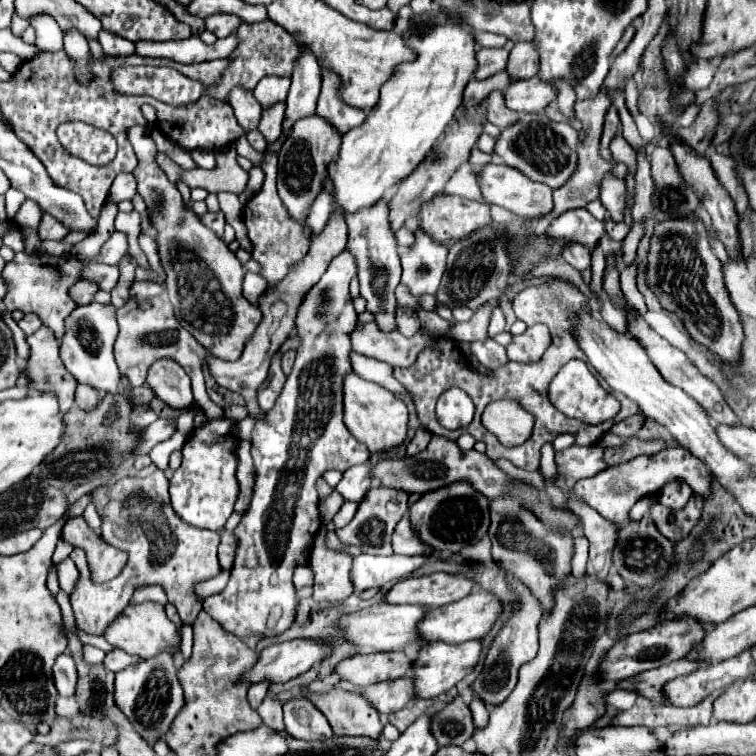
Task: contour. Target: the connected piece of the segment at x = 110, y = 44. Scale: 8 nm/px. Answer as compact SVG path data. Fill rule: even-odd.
M100 32L100 44L108 56L130 56L136 50L132 42L110 32Z

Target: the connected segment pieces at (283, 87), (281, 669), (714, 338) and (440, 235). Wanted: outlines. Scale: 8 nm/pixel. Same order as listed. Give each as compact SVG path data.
M266 76L254 90L254 98L260 102L264 110L268 110L278 102L284 102L286 94L288 94L288 78L280 76Z
M290 640L276 646L268 646L260 652L258 662L248 668L238 682L242 684L284 684L304 674L312 664L320 662L330 650L326 642L314 640Z
M698 218L666 220L656 224L654 236L650 238L646 282L660 298L662 306L684 322L686 330L698 344L712 350L728 364L738 360L744 338L740 316L724 286L722 264L712 254L706 228Z
M440 192L418 212L420 228L436 242L458 240L490 222L486 204L466 200L448 192Z

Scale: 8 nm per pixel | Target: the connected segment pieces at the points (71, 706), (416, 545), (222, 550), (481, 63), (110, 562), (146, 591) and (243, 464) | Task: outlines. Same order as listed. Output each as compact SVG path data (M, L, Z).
M74 696L56 698L56 713L58 716L71 718L78 713L78 706Z
M408 516L398 522L396 532L392 536L392 548L396 554L404 556L436 556L436 550L428 548L428 544L424 544L420 536L412 532L412 522L408 520Z
M222 532L222 542L218 546L218 560L220 560L220 568L222 570L230 570L232 568L234 550L236 550L236 538L232 534L228 534L228 532Z
M504 46L504 48L480 48L476 54L478 70L476 70L474 78L484 80L484 78L490 78L496 72L504 70L506 62L508 62L508 52L510 52L508 46Z
M74 516L66 522L62 536L76 548L82 548L91 573L91 579L96 583L104 583L115 578L126 564L126 552L112 548L96 534L82 516Z
M158 584L136 588L136 592L132 596L132 602L138 604L138 602L144 602L144 600L154 600L154 602L160 602L160 604L168 604L168 598L164 596L162 588L158 588Z
M242 440L238 444L238 482L240 482L240 496L236 500L234 512L242 516L244 508L248 508L248 500L252 498L252 484L254 484L254 468L248 440Z

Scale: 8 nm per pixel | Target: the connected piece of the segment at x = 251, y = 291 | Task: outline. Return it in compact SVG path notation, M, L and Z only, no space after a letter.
M246 272L242 286L244 286L244 296L246 296L246 300L252 302L252 304L258 304L258 296L264 292L266 280L264 280L260 274Z

